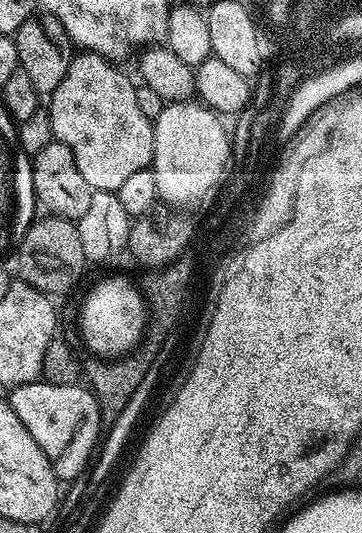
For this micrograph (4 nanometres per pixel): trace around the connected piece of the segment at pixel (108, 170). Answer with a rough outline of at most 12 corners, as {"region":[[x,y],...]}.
{"region":[[77,52],[46,105],[86,183],[115,193],[149,168],[136,85]]}

